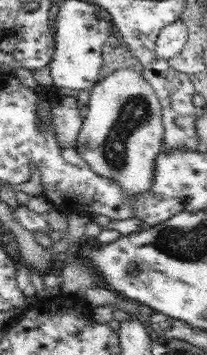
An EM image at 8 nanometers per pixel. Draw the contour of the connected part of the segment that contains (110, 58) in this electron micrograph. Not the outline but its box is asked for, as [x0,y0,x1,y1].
[99,27,141,80]

